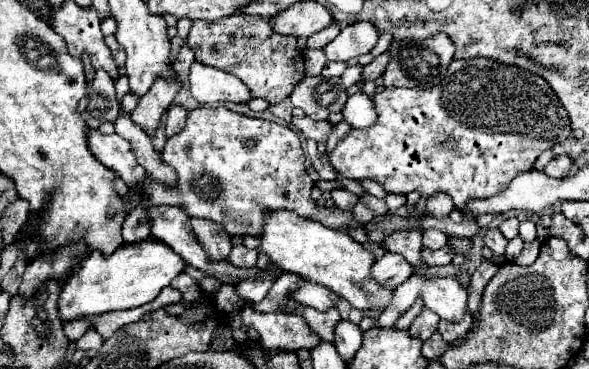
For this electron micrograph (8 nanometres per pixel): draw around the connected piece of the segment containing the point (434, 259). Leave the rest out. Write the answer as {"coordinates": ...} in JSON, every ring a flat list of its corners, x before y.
{"coordinates":[[445,244,441,250,429,250,429,248,425,248,425,250,423,250,423,260,425,260,427,264,431,264,433,268,435,268,435,266,451,264,451,260,453,260,453,248,451,248,449,244]]}

